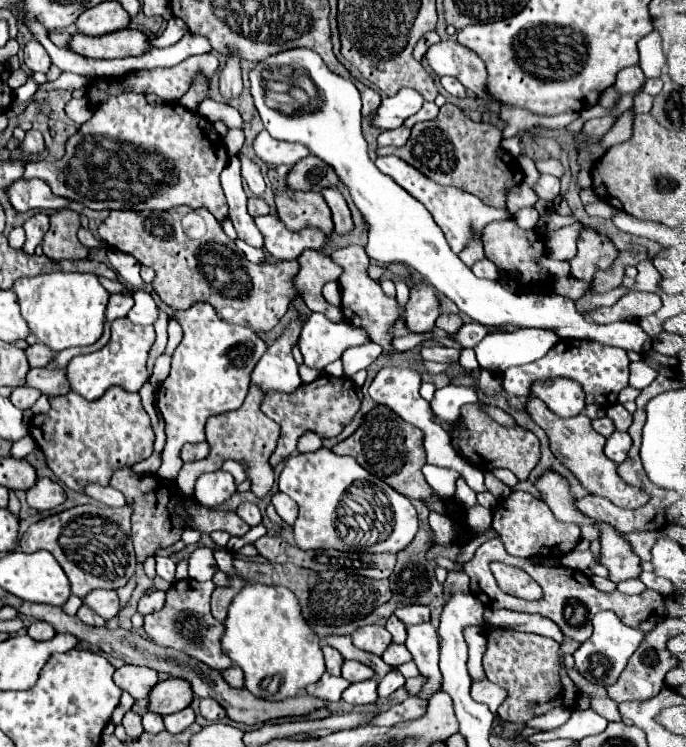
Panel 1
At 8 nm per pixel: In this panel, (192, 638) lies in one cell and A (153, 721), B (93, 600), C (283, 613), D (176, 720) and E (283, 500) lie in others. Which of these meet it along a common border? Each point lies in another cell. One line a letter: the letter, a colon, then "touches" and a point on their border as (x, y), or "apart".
A: apart
B: apart
C: touches (222, 648)
D: apart
E: apart

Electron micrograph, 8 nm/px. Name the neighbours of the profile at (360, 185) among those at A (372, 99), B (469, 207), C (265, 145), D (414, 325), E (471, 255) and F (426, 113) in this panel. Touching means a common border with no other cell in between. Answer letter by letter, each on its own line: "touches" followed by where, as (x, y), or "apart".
A: touches (359, 94)
B: touches (420, 203)
C: touches (287, 141)
D: touches (428, 284)
E: touches (463, 262)
F: apart

